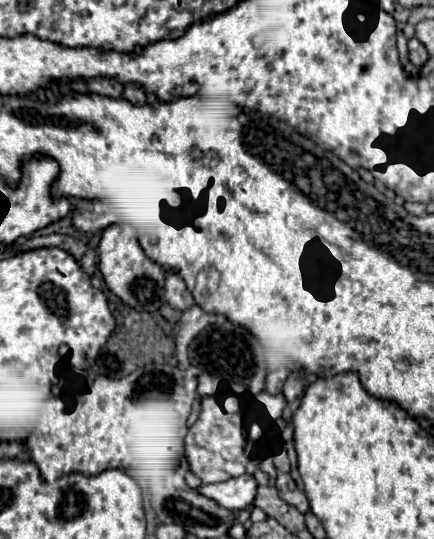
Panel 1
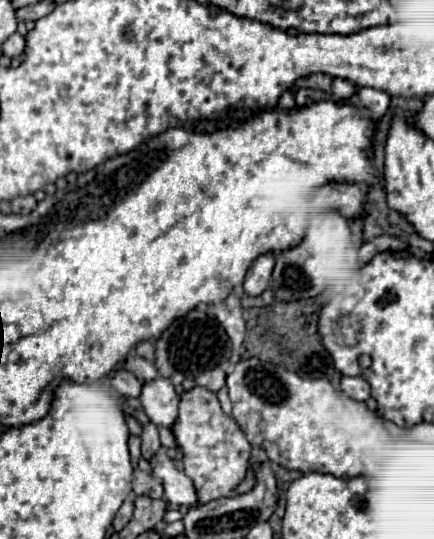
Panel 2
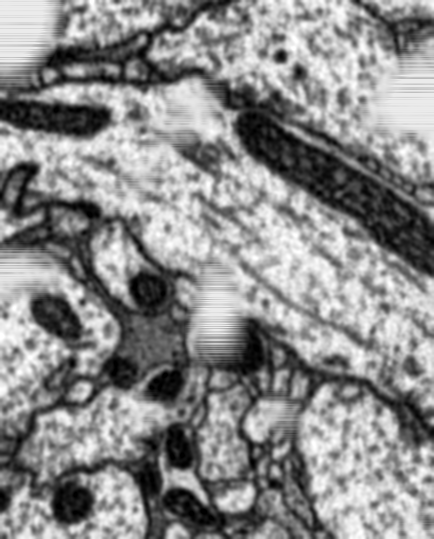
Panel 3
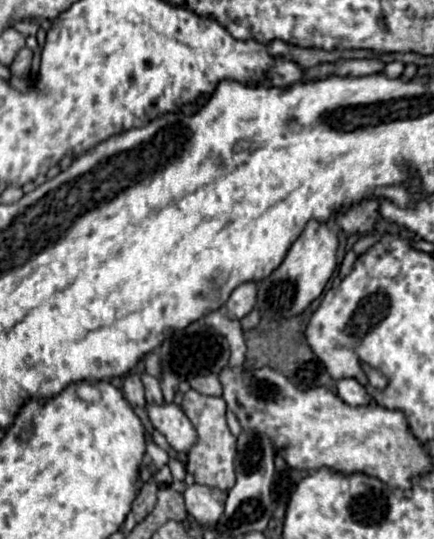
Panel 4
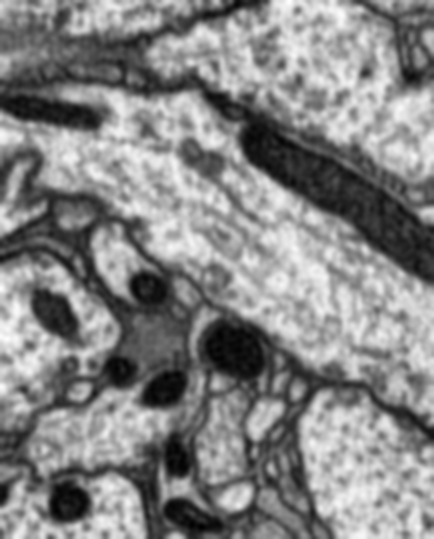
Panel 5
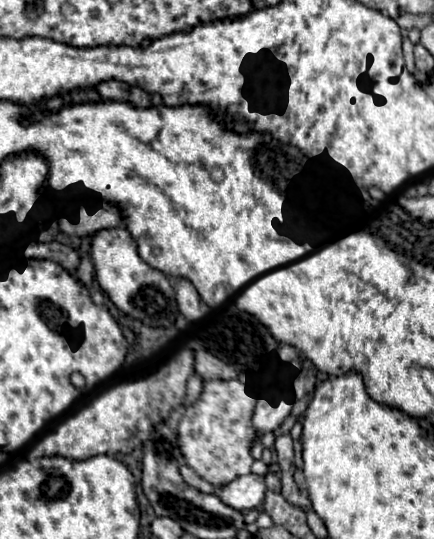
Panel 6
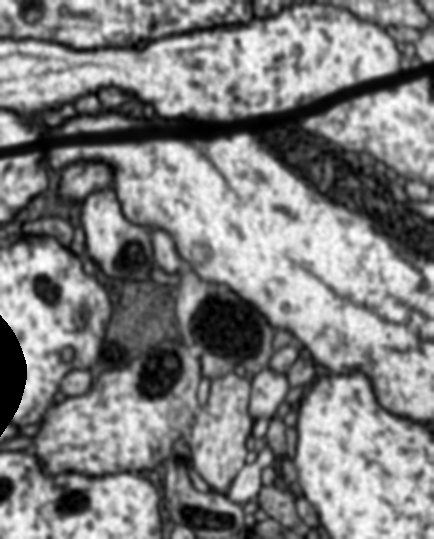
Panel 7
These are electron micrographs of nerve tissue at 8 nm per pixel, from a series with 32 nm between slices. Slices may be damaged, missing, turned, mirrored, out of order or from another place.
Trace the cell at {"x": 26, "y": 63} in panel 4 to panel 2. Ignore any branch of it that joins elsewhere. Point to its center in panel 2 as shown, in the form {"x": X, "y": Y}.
{"x": 12, "y": 47}

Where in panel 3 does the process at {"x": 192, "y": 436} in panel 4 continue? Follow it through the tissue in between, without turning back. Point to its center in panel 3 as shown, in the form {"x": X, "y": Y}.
{"x": 267, "y": 410}

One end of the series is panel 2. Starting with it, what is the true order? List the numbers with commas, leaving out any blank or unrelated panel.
2, 7, 6, 1, 5, 3, 4

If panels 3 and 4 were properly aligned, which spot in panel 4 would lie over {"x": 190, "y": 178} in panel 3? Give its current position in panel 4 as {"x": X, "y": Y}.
{"x": 241, "y": 186}

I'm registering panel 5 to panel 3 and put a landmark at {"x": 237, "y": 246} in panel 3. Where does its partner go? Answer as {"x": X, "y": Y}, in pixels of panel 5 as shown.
{"x": 239, "y": 253}

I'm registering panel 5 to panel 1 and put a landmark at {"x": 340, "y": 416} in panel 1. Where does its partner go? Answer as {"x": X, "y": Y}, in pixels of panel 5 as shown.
{"x": 349, "y": 423}

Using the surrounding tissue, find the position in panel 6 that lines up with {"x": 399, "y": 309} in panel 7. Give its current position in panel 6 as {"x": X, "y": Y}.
{"x": 388, "y": 302}

